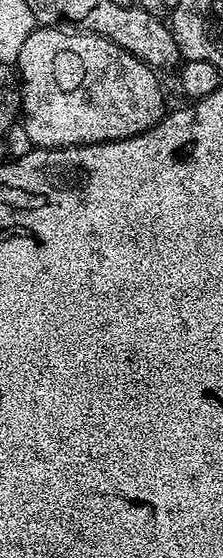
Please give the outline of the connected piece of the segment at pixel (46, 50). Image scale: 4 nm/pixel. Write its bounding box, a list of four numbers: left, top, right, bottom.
[17,27,165,149]

